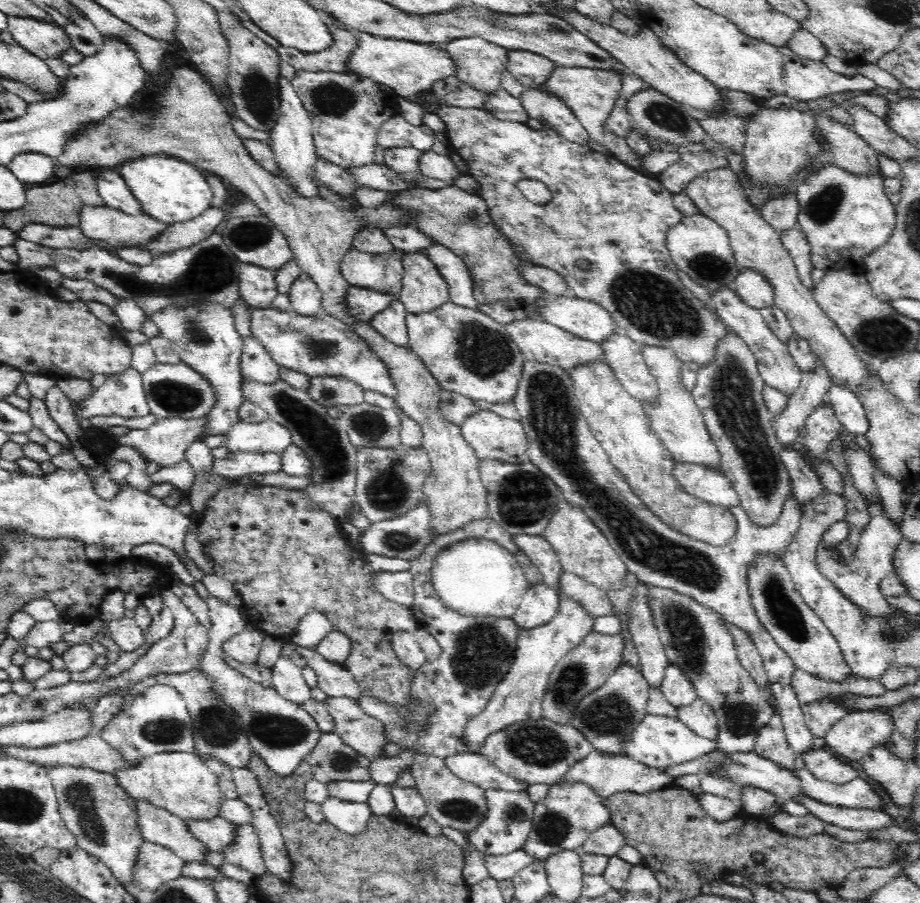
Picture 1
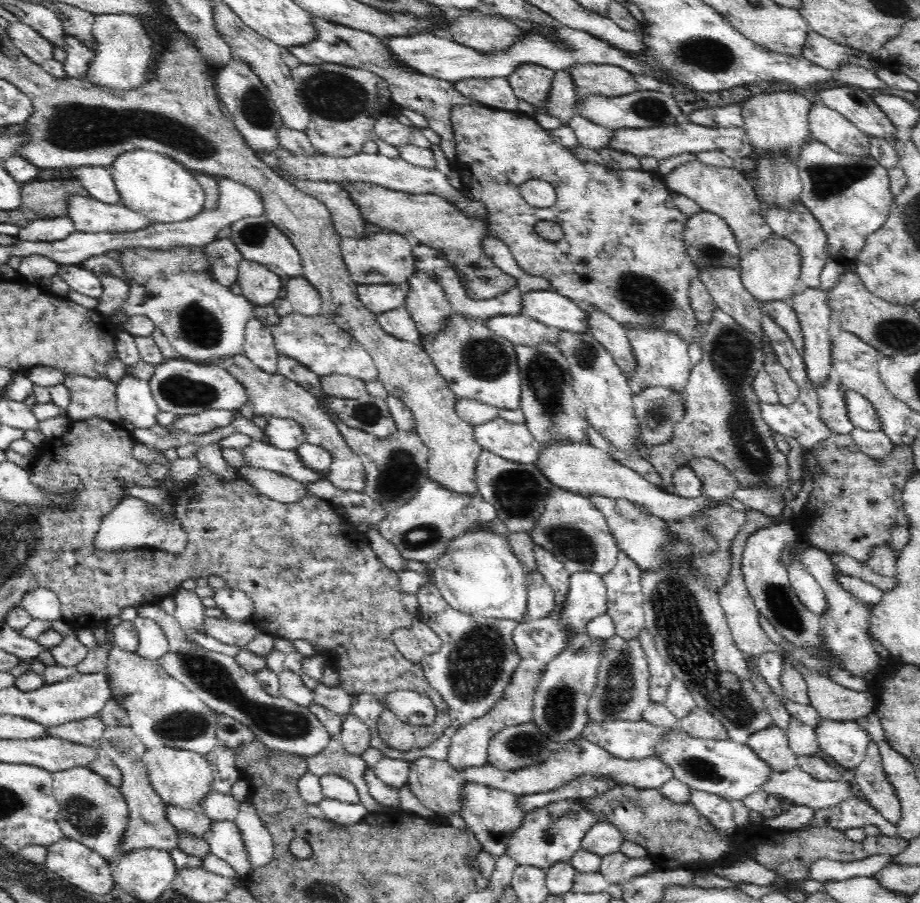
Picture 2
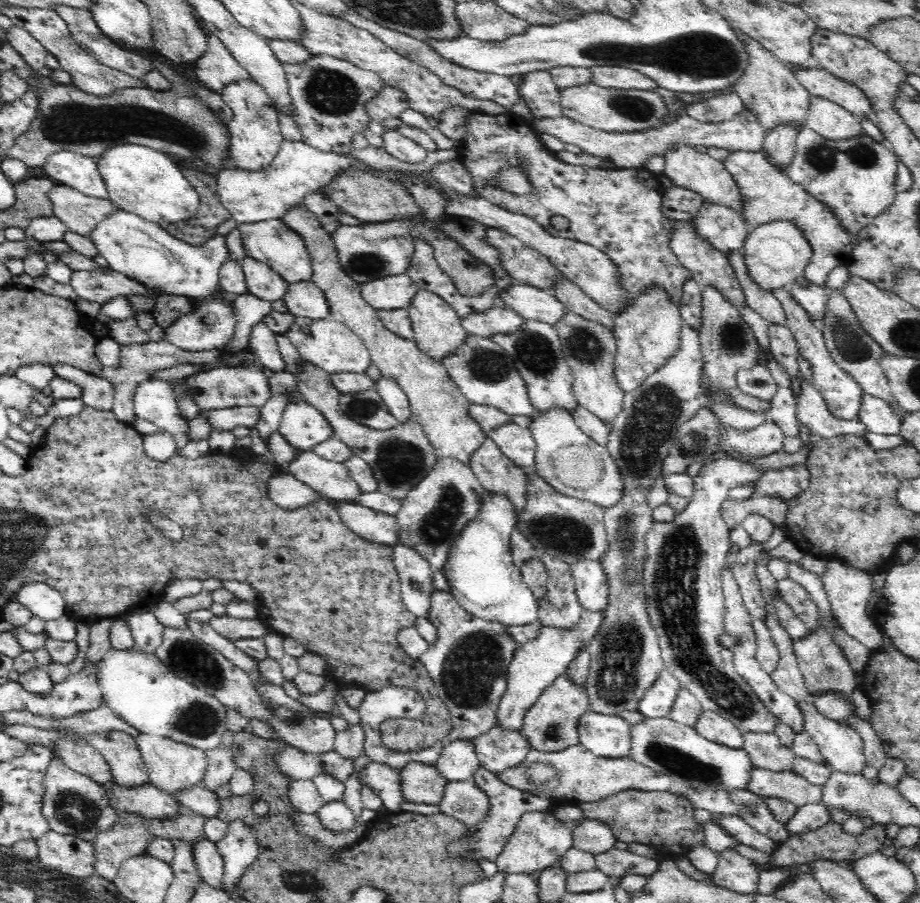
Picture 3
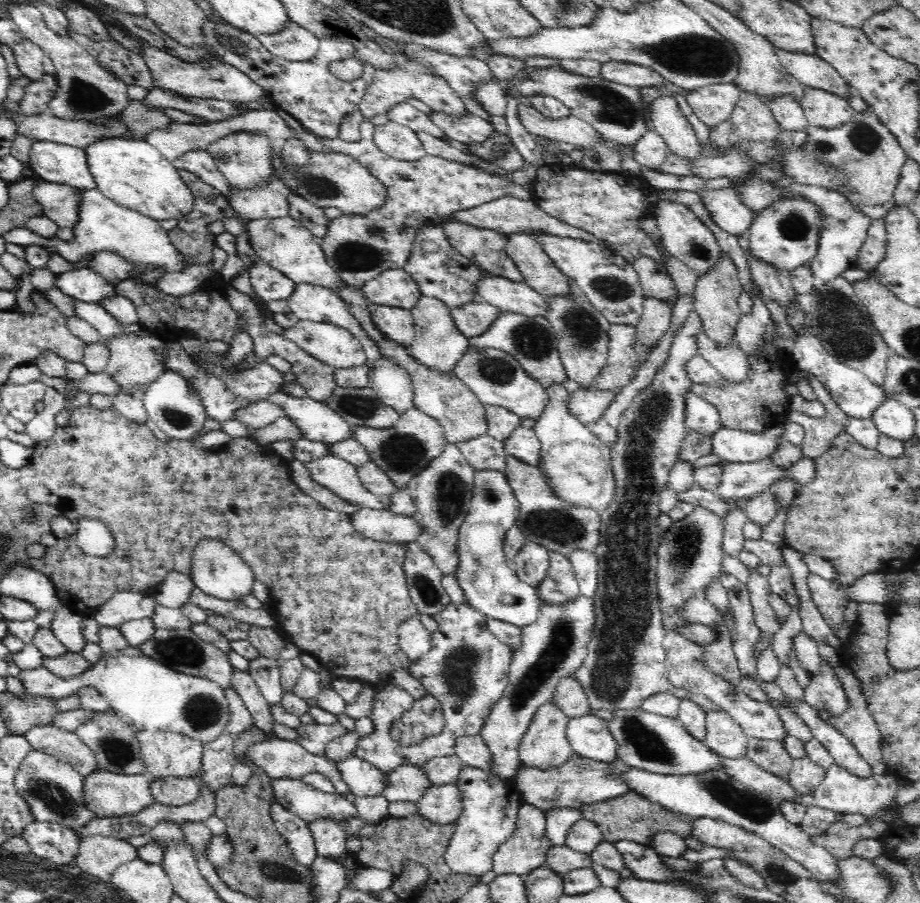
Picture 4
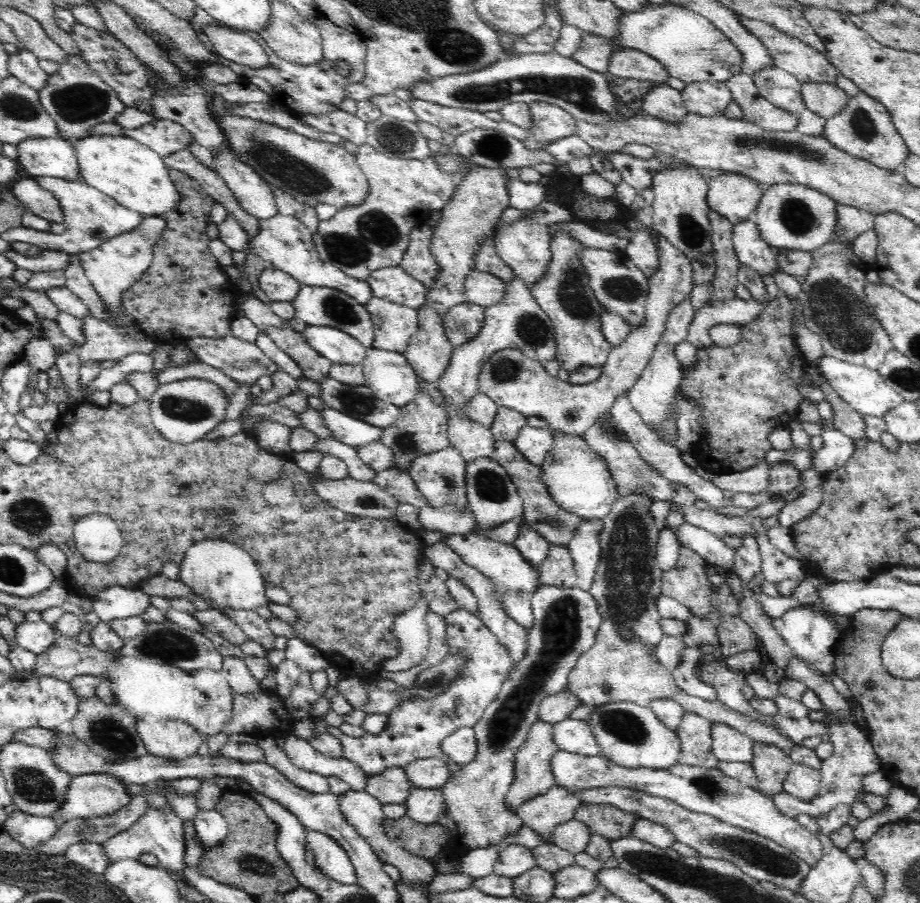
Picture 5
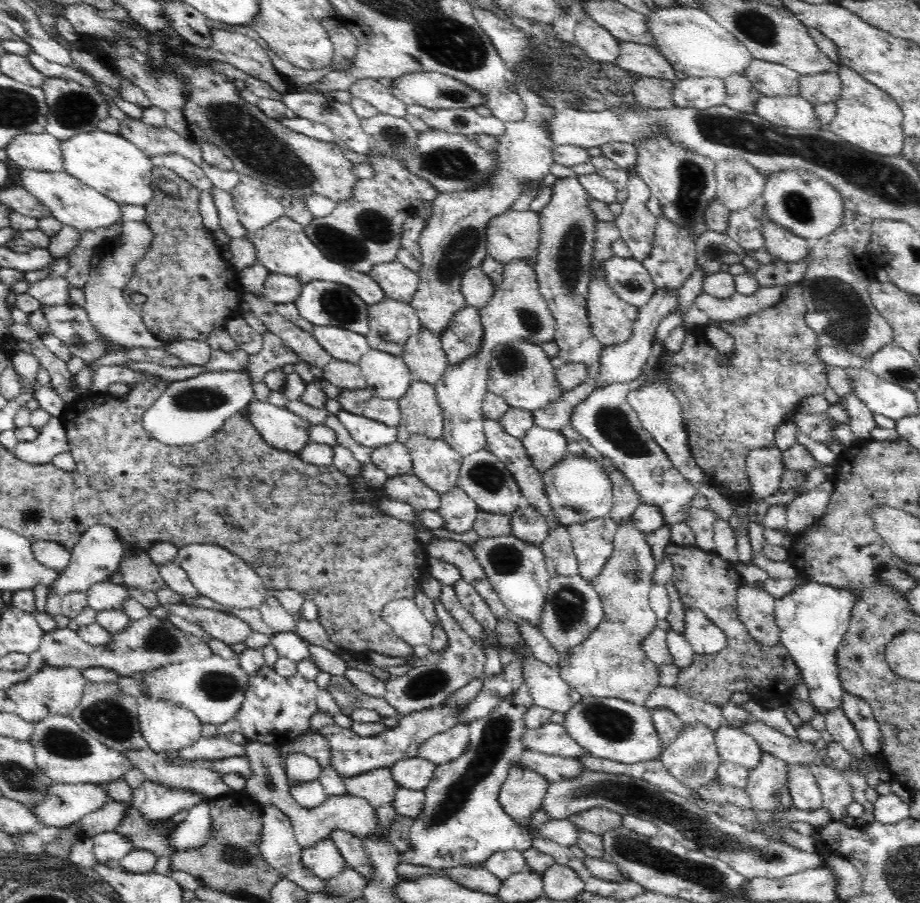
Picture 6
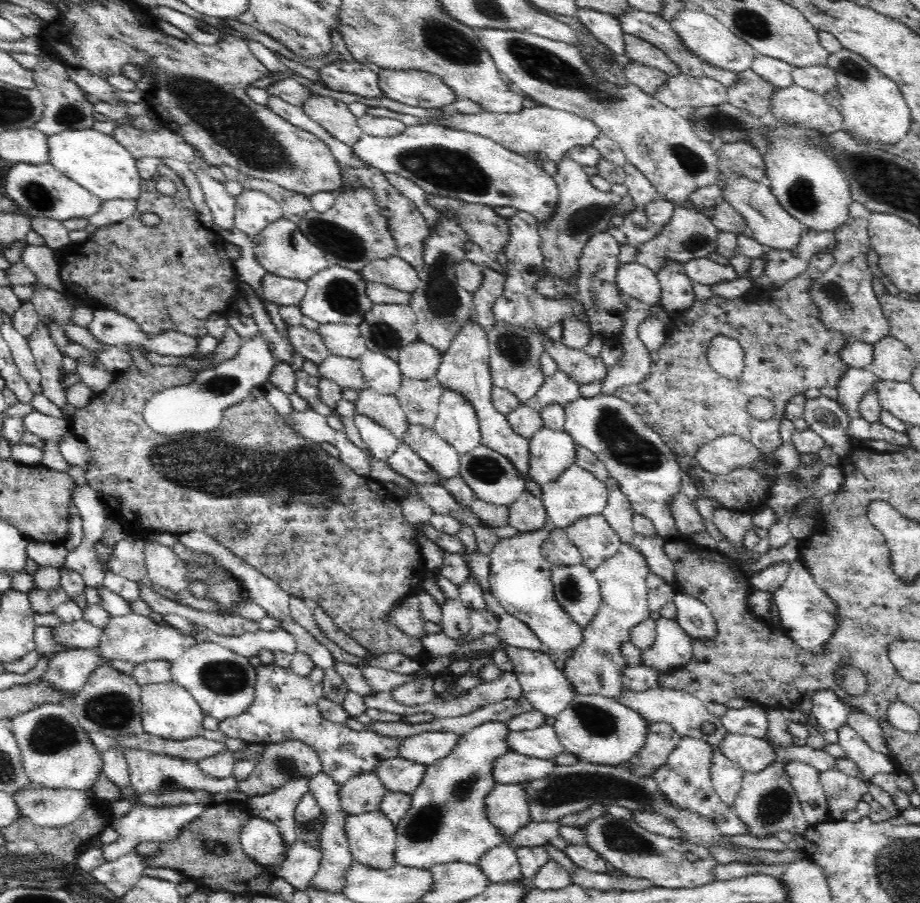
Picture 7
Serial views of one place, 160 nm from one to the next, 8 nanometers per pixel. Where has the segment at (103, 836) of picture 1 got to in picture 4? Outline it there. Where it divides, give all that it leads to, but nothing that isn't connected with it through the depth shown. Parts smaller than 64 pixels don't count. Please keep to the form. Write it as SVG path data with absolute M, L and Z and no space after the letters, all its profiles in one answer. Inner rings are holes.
M32 749L19 762L14 773L15 791L28 803L36 821L54 821L78 830L94 816L85 807L82 796L83 776L69 764L45 752Z

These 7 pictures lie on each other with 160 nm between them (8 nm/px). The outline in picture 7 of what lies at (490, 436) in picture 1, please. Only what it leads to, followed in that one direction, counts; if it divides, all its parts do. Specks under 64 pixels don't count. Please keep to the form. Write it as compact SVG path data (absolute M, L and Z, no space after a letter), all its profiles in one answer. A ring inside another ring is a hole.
M542 428L529 440L528 477L540 487L558 480L579 462L577 443L565 431Z

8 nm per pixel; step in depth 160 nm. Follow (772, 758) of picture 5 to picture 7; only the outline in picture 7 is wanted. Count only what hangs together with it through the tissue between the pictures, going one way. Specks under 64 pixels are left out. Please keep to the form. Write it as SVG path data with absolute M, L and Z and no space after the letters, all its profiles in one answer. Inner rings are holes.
M775 761L760 772L745 772L738 796L732 804L739 822L747 826L745 834L766 838L778 832L791 832L803 835L810 826L802 810L802 803L791 785L789 776L785 773L783 761Z

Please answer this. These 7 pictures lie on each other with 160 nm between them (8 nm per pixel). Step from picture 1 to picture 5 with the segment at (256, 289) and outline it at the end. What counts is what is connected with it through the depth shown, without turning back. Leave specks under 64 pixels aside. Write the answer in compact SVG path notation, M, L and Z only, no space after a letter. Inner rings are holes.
M266 268L260 273L258 284L268 298L276 302L292 302L303 286L286 272Z

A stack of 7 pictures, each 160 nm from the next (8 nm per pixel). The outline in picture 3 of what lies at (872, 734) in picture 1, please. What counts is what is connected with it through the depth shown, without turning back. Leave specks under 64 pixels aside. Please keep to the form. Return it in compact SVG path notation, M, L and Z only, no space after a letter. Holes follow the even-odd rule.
M799 700L797 705L802 711L805 731L820 747L825 764L834 771L848 774L861 773L866 766L866 755L863 753L863 742L858 732L840 720L837 721L822 715L811 700Z

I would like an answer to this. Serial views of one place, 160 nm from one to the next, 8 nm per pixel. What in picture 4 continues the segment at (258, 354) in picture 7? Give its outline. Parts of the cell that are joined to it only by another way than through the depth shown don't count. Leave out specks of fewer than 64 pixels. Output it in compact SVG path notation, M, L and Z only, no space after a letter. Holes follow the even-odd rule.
M163 372L142 396L149 420L152 420L166 437L176 440L190 440L202 432L206 420L209 420L200 392L190 386L185 378L173 372Z

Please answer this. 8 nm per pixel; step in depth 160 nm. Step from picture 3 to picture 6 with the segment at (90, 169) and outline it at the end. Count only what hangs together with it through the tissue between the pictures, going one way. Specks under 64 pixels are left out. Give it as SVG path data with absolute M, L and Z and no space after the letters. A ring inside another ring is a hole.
M46 131L41 133L22 133L13 136L5 146L7 160L23 168L39 171L57 171L63 169L61 140Z

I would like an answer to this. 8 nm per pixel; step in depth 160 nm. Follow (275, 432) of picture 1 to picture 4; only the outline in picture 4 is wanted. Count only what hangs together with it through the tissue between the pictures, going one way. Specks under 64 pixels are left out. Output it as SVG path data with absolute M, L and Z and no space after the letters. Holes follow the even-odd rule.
M278 391L267 396L265 400L285 406L286 417L308 440L322 440L332 446L355 438L357 430L354 425L330 410L325 403L308 395L294 398Z

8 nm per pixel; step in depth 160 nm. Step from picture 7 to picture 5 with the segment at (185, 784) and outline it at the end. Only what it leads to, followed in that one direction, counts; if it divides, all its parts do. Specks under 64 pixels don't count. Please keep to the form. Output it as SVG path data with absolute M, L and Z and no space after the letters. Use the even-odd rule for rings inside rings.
M148 805L140 818L132 823L130 828L119 832L117 835L111 836L108 840L102 843L102 850L109 864L120 862L121 860L139 859L144 853L154 854L159 860L159 867L167 871L180 872L186 870L183 864L184 856L184 831L182 817L174 811L170 805L156 807Z

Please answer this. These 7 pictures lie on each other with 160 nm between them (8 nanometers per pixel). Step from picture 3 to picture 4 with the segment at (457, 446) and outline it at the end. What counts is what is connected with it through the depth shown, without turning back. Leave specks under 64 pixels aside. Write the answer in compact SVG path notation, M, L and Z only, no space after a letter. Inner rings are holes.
M346 284L346 288L338 288L337 293L350 303L350 311L354 312L354 315L360 319L362 327L370 333L370 337L374 337L378 341L378 345L382 347L382 355L394 357L394 361L398 361L400 365L408 369L410 377L412 377L412 383L415 386L415 408L427 412L429 416L439 420L444 428L446 441L449 444L458 444L458 442L464 442L468 438L476 438L476 436L487 434L487 406L478 399L477 394L464 381L460 380L454 373L446 372L444 374L443 372L427 370L425 366L418 364L410 356L408 348L383 338L379 334L379 330L375 328L374 323L371 322L370 315L367 314L369 301L362 290Z

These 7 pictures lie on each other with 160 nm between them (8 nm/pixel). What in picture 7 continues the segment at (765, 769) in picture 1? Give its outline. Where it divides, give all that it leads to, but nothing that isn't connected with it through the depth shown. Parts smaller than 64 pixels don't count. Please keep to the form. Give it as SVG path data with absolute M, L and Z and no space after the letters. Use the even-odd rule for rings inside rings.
M576 693L568 708L558 713L553 724L555 735L565 751L577 756L578 760L601 765L620 765L629 760L634 753L643 745L647 733L648 724L628 706L624 706L614 698L606 698L600 695L583 695Z

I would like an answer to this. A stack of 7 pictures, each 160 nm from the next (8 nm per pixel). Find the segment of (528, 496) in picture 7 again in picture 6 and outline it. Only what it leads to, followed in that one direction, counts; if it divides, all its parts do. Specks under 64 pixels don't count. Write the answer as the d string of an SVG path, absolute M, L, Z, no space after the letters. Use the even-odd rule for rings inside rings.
M523 500L510 515L511 535L519 540L542 546L544 540L550 536L551 529L546 515L538 512L534 505Z

